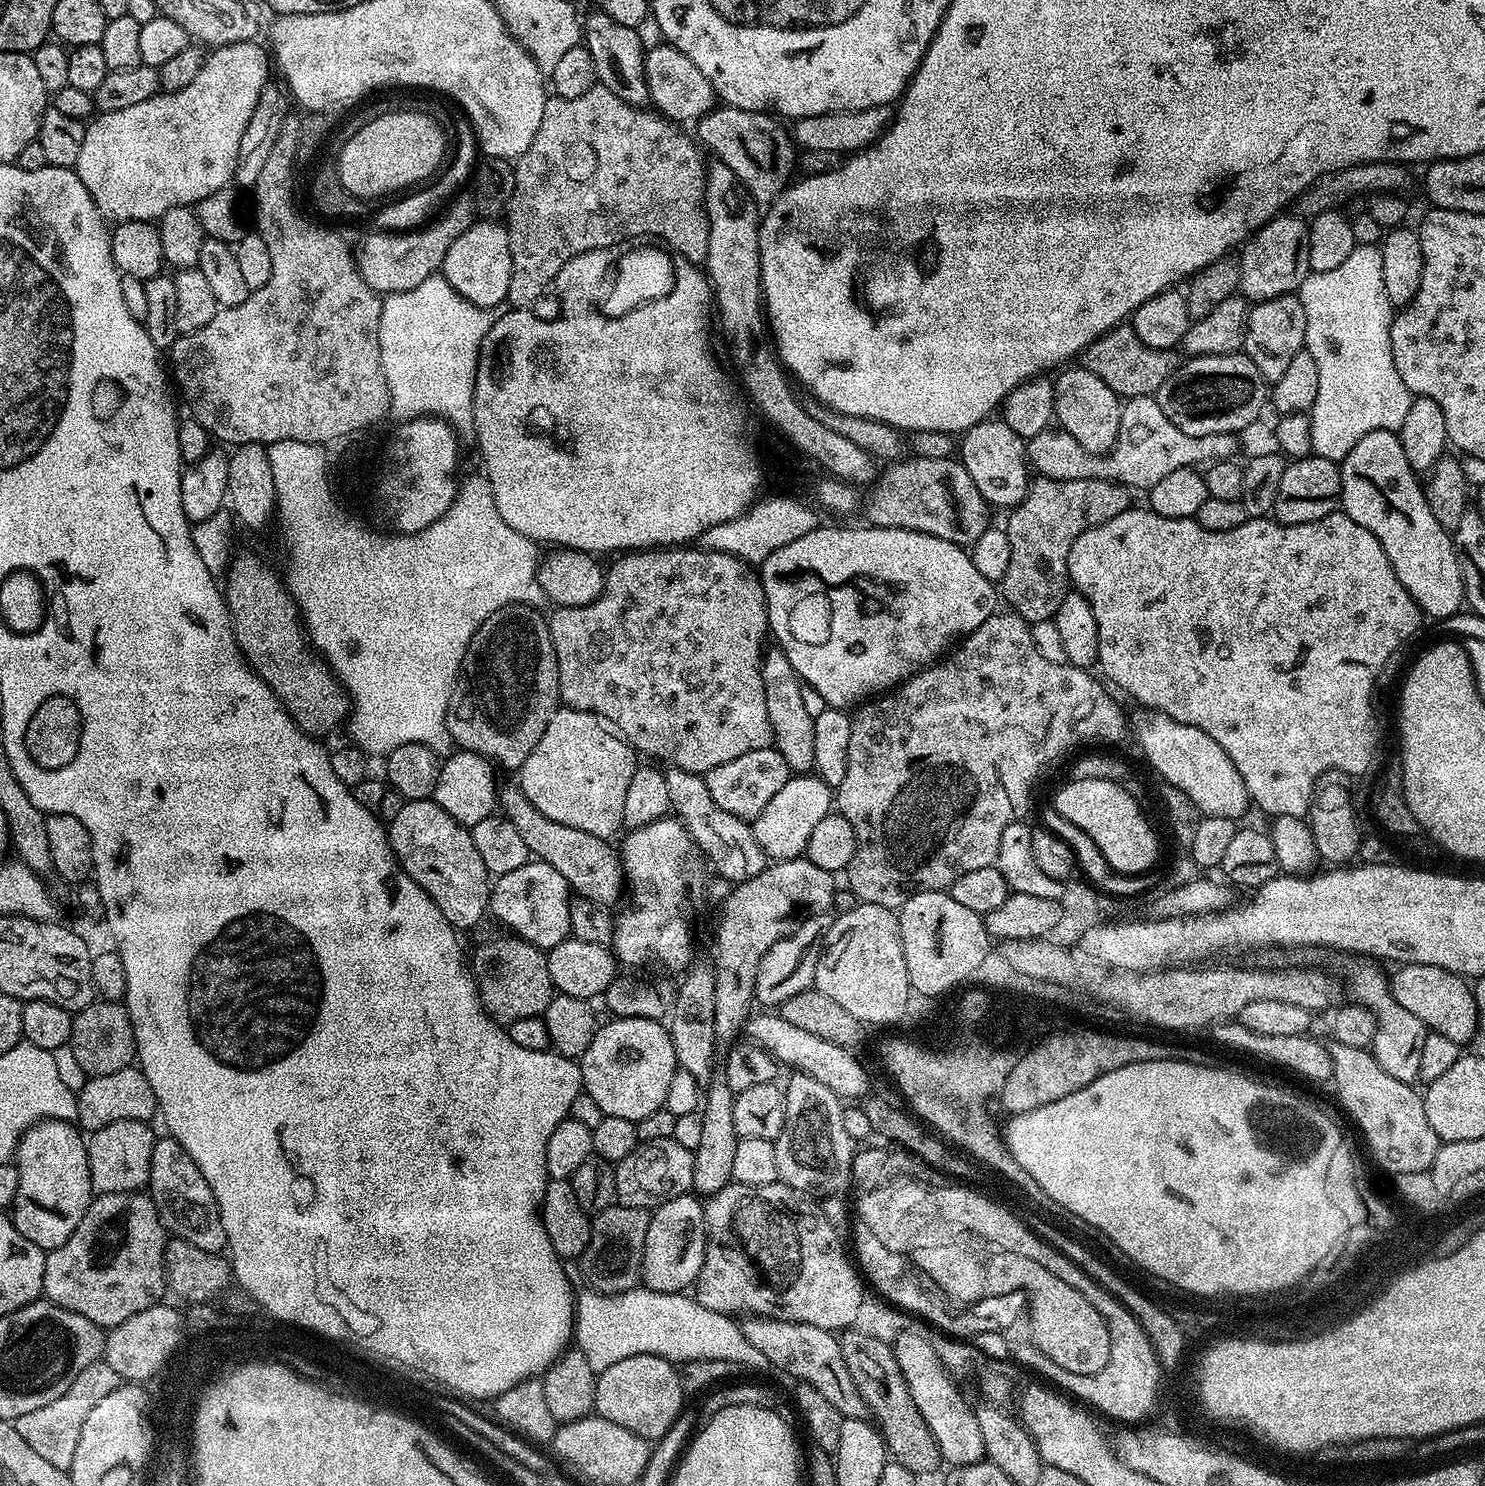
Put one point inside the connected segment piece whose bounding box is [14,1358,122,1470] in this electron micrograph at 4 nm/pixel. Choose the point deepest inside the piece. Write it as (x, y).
(53, 1430)

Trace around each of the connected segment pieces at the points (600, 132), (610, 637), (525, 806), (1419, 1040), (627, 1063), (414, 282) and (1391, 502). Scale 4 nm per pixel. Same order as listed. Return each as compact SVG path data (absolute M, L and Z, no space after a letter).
M599 82L590 90L586 90L586 94L578 94L578 98L562 98L555 94L549 95L546 110L542 112L542 126L538 126L538 134L534 134L534 142L530 142L527 150L515 161L512 173L512 197L508 200L506 209L506 227L508 241L510 242L510 258L512 259L507 303L513 309L531 309L533 307L532 303L547 288L549 291L553 287L558 270L562 270L562 266L566 266L566 262L570 262L578 254L586 254L599 248L612 248L614 242L622 242L622 238L630 238L633 234L668 236L668 240L672 240L672 244L676 244L676 248L680 248L680 253L683 254L687 263L700 266L707 261L710 234L708 233L708 215L704 209L706 160L700 157L701 149L691 135L688 137L686 133L679 132L676 129L679 127L673 121L657 114L655 111L644 111L648 110L635 104L622 102L622 98L618 98L618 94L614 94L609 88L603 88Z
M670 546L665 550L638 550L624 554L606 572L606 587L603 596L593 604L581 608L556 608L548 620L548 633L554 646L554 654L560 671L560 699L567 707L583 712L595 712L610 722L611 727L627 740L644 758L657 756L669 760L669 765L682 772L707 774L722 762L734 762L750 750L762 750L773 743L772 729L768 727L764 679L760 673L762 653L765 651L764 635L769 635L768 604L764 601L764 586L760 577L745 561L728 552L710 552L700 546Z
M515 783L499 789L498 808L501 813L522 834L522 842L526 842L529 853L535 859L546 862L566 878L569 889L577 897L593 900L601 906L612 906L626 888L624 865L621 857L611 848L609 841L602 836L586 834L584 830L574 830L572 826L562 826L550 818L546 818L526 798L526 794Z
M1375 963L1361 964L1364 965L1352 972L1353 998L1351 999L1357 1005L1368 1008L1376 1016L1376 1034L1372 1038L1370 1051L1388 1074L1394 1074L1394 1078L1415 1085L1420 1080L1422 1048L1426 1035L1424 1024L1414 1014L1410 1014L1410 1010L1402 1010L1402 1006L1394 1002L1389 977L1383 976L1375 968L1377 967Z
M624 1016L610 1020L609 1024L601 1023L597 1027L590 1046L583 1054L583 1091L590 1098L594 1098L594 1102L598 1102L605 1116L639 1122L642 1118L650 1118L650 1114L664 1107L666 1094L670 1094L670 1082L678 1071L676 1047L672 1041L671 1031L659 1020Z
M456 204L453 208L445 207L431 222L411 230L372 230L361 242L360 252L355 253L356 267L360 269L365 282L378 294L391 294L410 290L426 282L426 278L437 275L444 267L444 259L450 246L454 246L454 242L458 242L458 238L462 238L462 234L466 234L466 230L477 223L475 208L464 204Z
M1374 430L1366 434L1346 454L1346 458L1340 464L1340 481L1344 489L1340 491L1342 510L1358 526L1366 526L1374 538L1382 546L1398 582L1414 598L1414 602L1420 607L1425 617L1437 616L1444 620L1447 616L1455 614L1464 604L1464 583L1462 582L1462 570L1460 569L1460 557L1456 554L1456 546L1453 537L1438 522L1434 510L1428 504L1425 489L1418 481L1417 473L1413 472L1410 462L1403 453L1402 442L1396 432L1386 430Z

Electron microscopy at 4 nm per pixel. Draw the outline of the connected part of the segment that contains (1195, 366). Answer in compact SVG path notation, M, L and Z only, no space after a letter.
M1243 354L1234 356L1194 356L1185 359L1180 369L1154 394L1162 413L1182 430L1192 436L1204 434L1239 434L1246 426L1259 421L1264 400L1269 399L1269 385L1262 378L1258 366Z

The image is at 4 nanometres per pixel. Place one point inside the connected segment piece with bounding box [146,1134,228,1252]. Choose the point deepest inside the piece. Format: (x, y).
(178, 1188)

